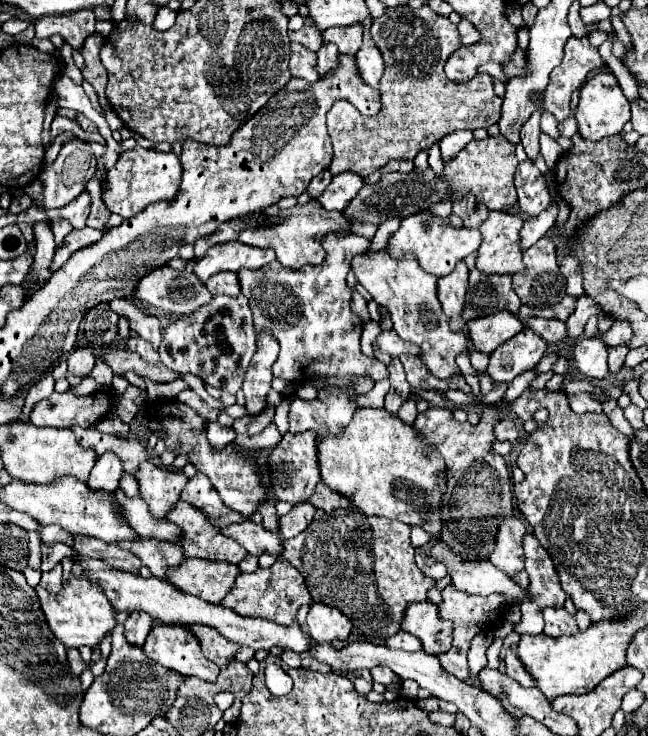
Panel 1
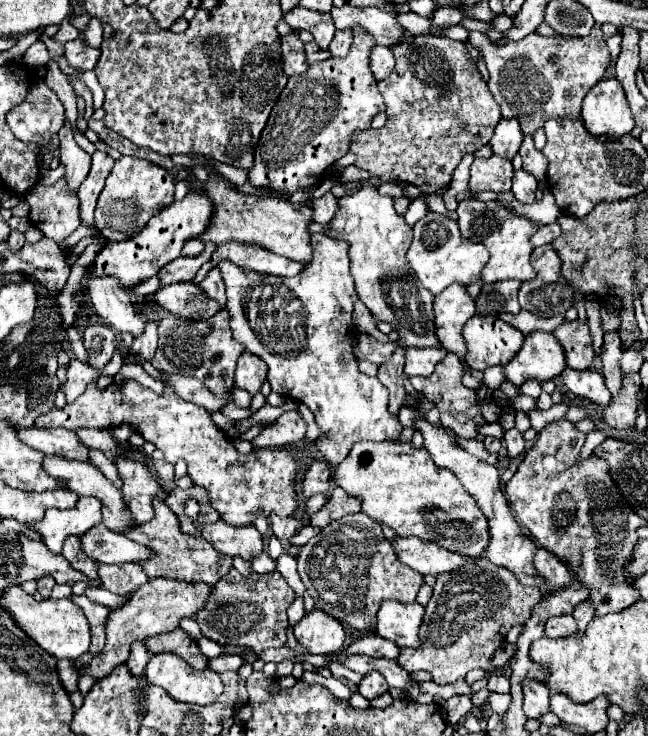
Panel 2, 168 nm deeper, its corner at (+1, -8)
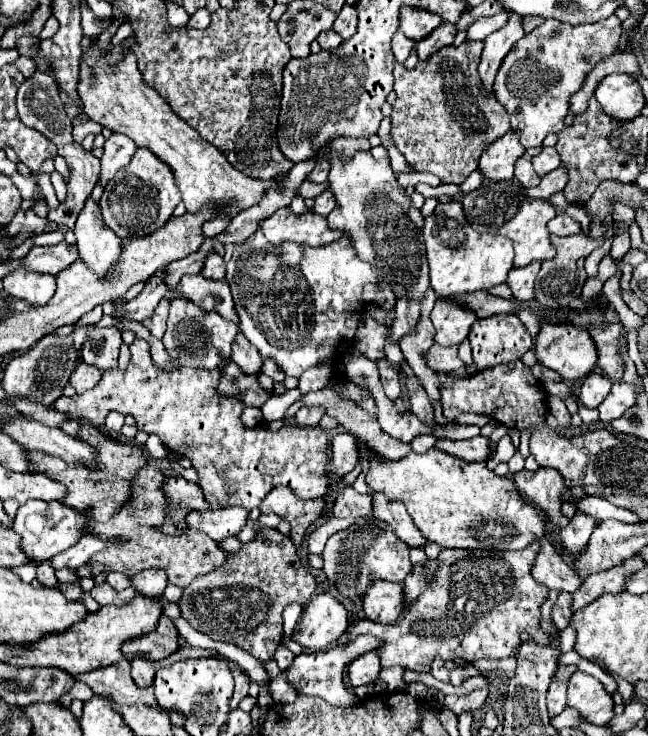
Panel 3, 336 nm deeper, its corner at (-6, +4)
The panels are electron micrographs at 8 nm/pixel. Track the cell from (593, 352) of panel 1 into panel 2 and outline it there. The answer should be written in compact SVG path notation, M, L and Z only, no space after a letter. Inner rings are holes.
M572 368L564 370L562 376L566 388L578 396L578 398L586 398L598 406L608 406L610 404L610 390L604 384L604 376L600 372L596 372L594 368L588 372L576 372Z

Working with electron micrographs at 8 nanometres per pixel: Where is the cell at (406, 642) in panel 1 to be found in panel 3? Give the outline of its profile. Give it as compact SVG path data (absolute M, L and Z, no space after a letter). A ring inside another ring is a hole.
M363 634L363 636L357 636L355 640L343 644L343 646L337 646L337 648L331 648L327 652L311 652L311 654L301 654L293 660L293 664L289 666L289 682L297 688L299 694L305 694L305 696L321 696L323 700L327 700L329 704L333 706L353 706L359 702L359 696L343 682L343 672L345 672L345 666L349 666L349 662L353 662L357 656L365 654L365 652L373 652L373 650L379 650L383 642L377 638L377 636L371 636L371 634Z

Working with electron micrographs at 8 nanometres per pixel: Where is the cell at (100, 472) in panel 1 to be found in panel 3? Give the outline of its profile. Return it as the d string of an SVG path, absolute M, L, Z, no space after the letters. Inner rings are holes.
M29 500L27 504L19 506L13 528L21 534L23 542L21 548L31 560L43 562L53 558L55 554L67 550L71 544L75 544L81 536L85 536L83 528L91 528L95 520L91 518L89 510L75 510L73 506L67 506L63 502L45 502L45 500Z

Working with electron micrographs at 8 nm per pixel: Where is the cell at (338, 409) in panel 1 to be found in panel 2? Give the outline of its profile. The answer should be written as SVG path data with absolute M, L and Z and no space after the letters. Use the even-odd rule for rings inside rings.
M312 234L312 262L294 278L280 278L270 274L260 274L254 270L238 268L230 260L218 264L222 280L226 286L226 310L230 314L232 336L244 344L246 352L262 358L268 366L268 382L272 392L290 396L310 408L316 418L316 424L322 430L314 448L320 450L332 466L338 466L352 446L360 440L396 440L402 432L398 416L388 412L388 390L380 380L364 376L358 372L358 360L354 356L354 324L352 324L352 306L358 300L354 290L354 280L348 266L348 244L344 240L328 238L324 234Z

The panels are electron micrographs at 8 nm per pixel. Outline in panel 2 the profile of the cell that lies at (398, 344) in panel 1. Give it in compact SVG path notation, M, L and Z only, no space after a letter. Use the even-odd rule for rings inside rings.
M406 348L406 376L430 376L436 364L446 356L444 348Z

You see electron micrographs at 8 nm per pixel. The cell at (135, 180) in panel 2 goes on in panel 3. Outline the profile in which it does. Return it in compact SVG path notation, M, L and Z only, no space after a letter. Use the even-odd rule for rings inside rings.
M137 148L129 166L123 168L115 180L111 180L101 196L101 212L105 224L121 238L143 238L159 230L173 214L175 206L181 202L179 188L175 184L173 172L163 164L151 150Z

